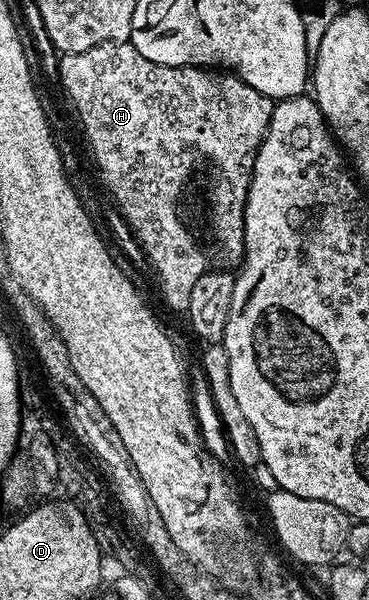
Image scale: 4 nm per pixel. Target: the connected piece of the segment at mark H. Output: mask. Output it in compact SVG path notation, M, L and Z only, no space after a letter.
M130 41L125 43L98 43L85 53L63 55L59 63L59 79L79 114L79 123L91 142L91 151L95 154L95 163L111 190L117 206L123 210L129 226L135 230L145 254L151 258L155 271L159 274L159 283L163 286L163 299L171 307L186 308L193 293L193 285L212 269L231 269L244 258L243 250L243 214L247 204L247 190L251 184L251 173L255 169L255 155L267 136L267 126L271 120L273 101L270 97L253 89L234 73L220 73L215 69L201 67L170 67L157 65L149 57L141 57Z

